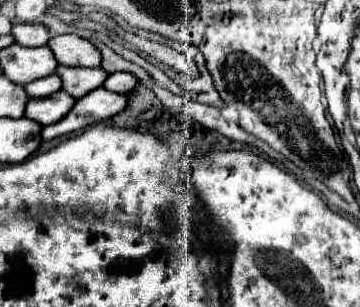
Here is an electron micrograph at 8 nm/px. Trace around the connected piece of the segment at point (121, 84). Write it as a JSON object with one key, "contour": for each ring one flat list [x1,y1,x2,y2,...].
{"contour":[[113,72,107,76,107,80,103,82,103,88,109,92,117,92,117,94,127,94,135,88,137,78,129,76,127,72]]}

